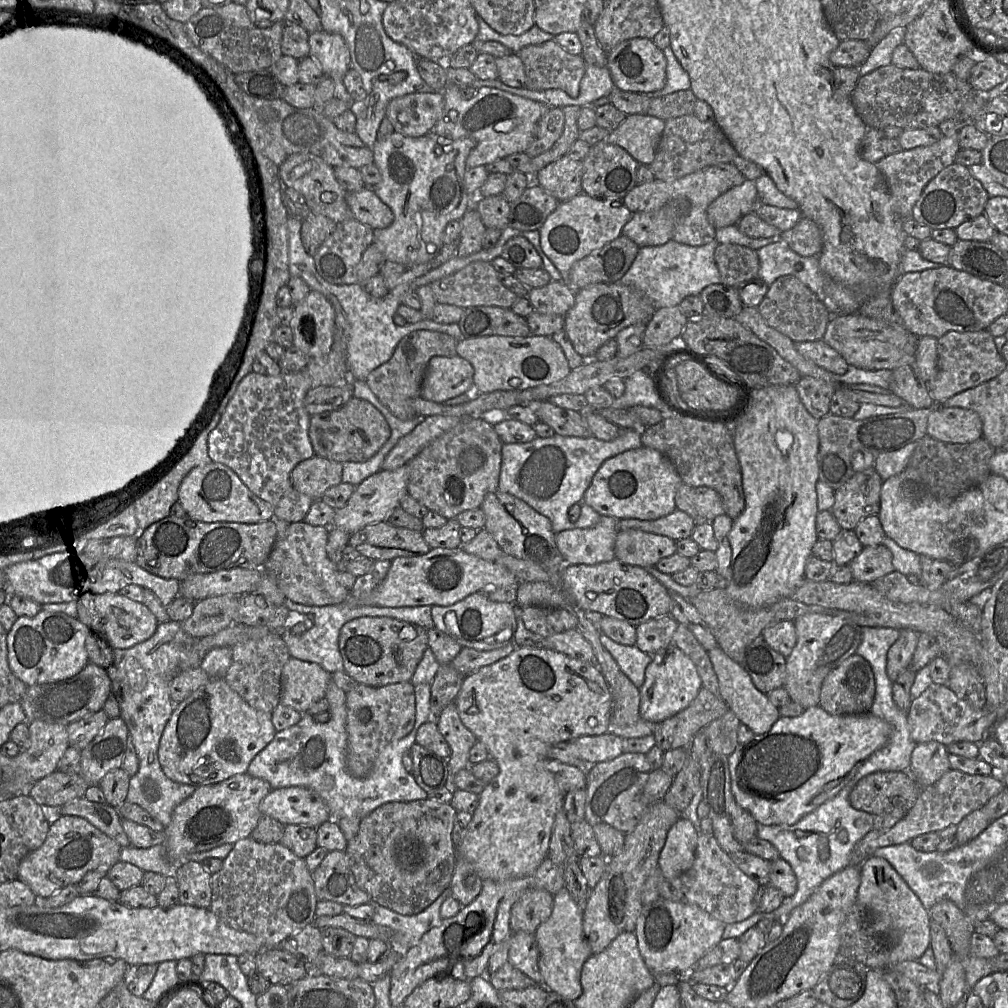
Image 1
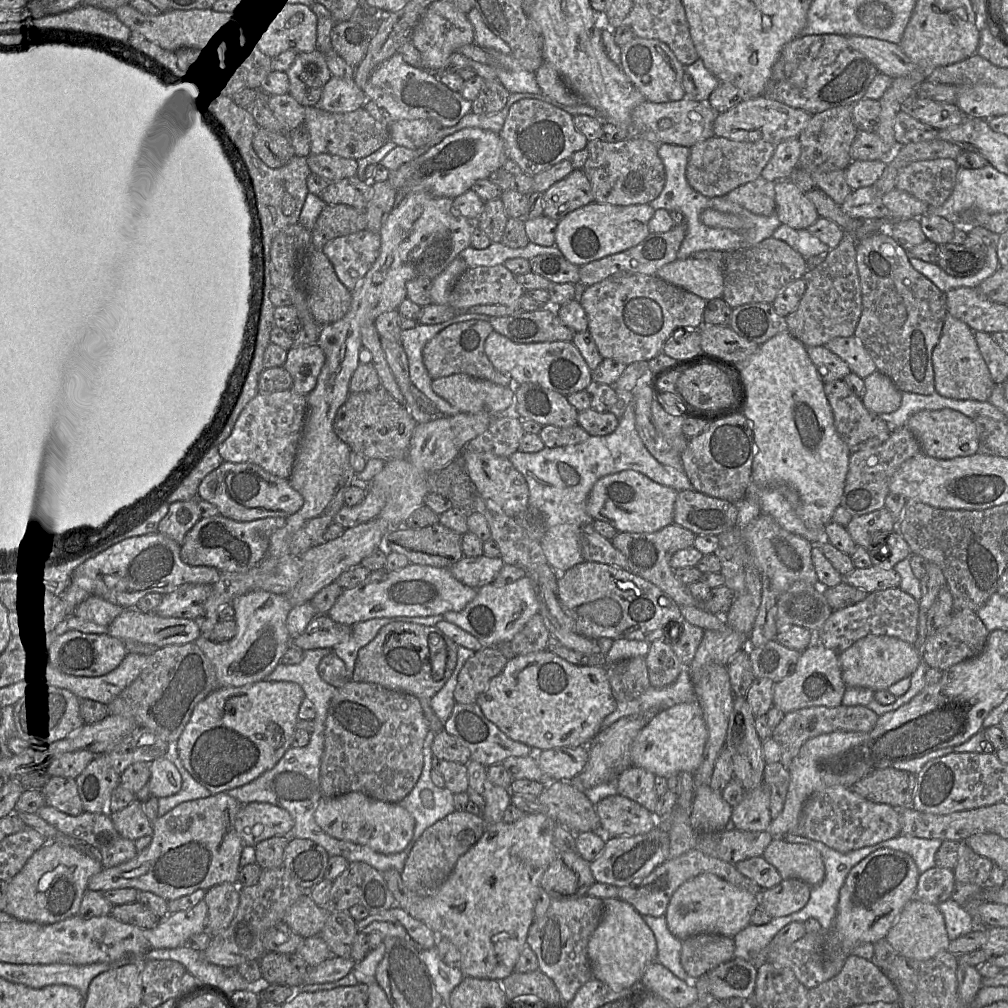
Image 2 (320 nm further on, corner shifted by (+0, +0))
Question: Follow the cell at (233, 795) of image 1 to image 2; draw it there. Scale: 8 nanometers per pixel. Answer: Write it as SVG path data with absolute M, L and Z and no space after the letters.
M227 792L211 794L183 802L165 815L152 821L150 844L138 852L131 860L120 865L103 868L88 881L88 890L107 891L112 889L135 888L152 892L165 900L173 900L189 895L198 889L209 889L222 883L236 884L240 870L240 856L244 843L235 828L236 815L242 804Z

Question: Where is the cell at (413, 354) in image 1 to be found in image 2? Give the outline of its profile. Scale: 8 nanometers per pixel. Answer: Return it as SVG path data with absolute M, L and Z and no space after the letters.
M470 320L453 324L437 333L423 349L423 362L431 378L465 374L497 385L515 388L512 379L497 371L485 354L485 341L492 332L493 328L488 321Z

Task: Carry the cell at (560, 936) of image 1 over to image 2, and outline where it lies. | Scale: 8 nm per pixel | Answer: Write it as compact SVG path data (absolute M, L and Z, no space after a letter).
M620 898L602 899L602 920L588 943L588 958L593 979L608 985L614 991L622 991L640 980L646 967L657 961L657 942L653 931L632 905Z

